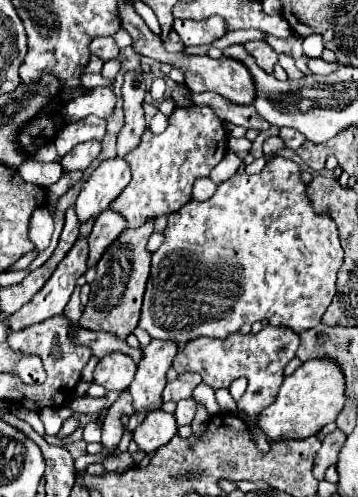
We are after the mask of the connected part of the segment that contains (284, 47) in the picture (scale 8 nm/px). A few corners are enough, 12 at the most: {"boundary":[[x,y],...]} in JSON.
{"boundary":[[265,34],[265,40],[277,54],[295,60],[305,54],[301,38],[291,34],[287,40]]}

